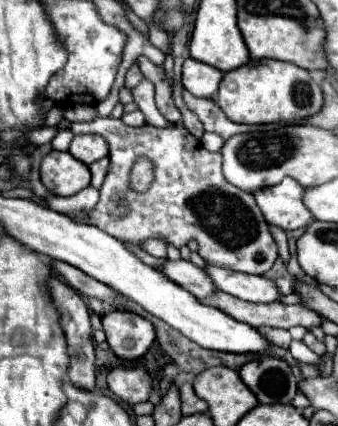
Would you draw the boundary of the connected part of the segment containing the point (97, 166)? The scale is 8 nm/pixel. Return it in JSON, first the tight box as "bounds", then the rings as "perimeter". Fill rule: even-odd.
{"bounds":[90,157,108,189],"perimeter":[[[108,157],[92,163],[92,165],[90,165],[90,171],[92,171],[92,183],[90,183],[90,185],[92,185],[94,189],[98,189],[98,187],[102,185],[104,177],[106,177],[106,171],[108,171]]]}

